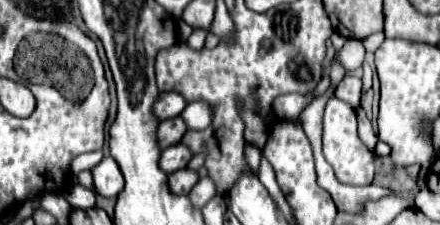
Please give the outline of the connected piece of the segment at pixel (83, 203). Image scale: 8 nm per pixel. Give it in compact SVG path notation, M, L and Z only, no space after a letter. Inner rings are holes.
M73 185L65 191L65 197L75 209L93 209L95 207L95 193L81 185Z

